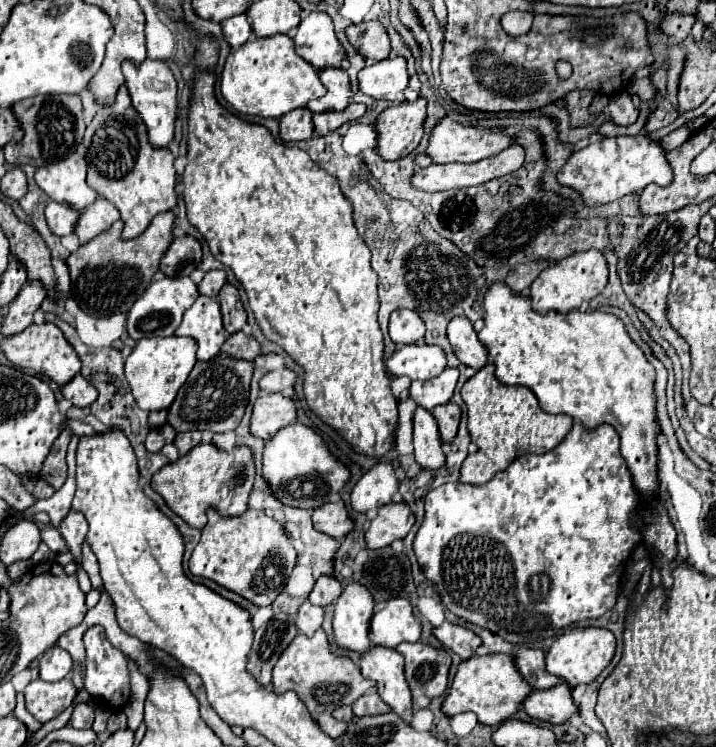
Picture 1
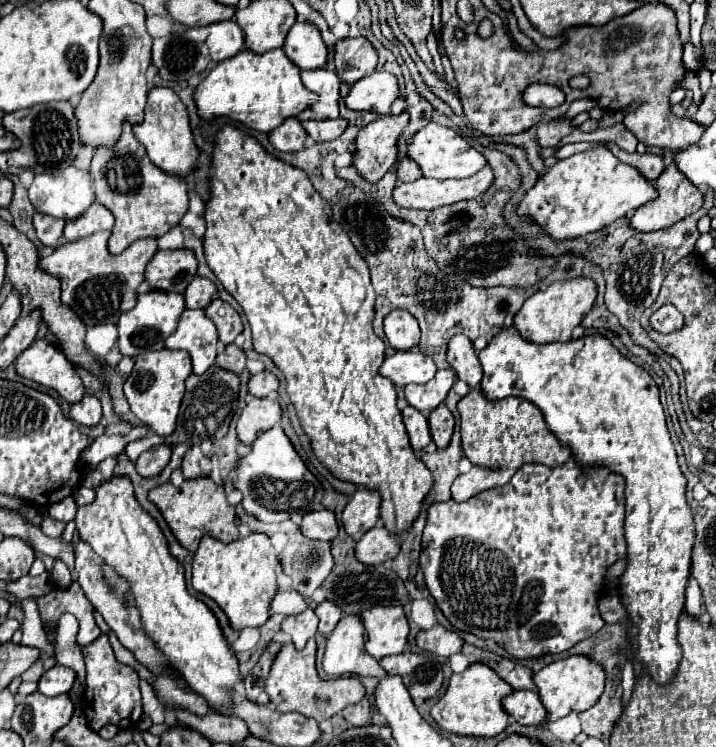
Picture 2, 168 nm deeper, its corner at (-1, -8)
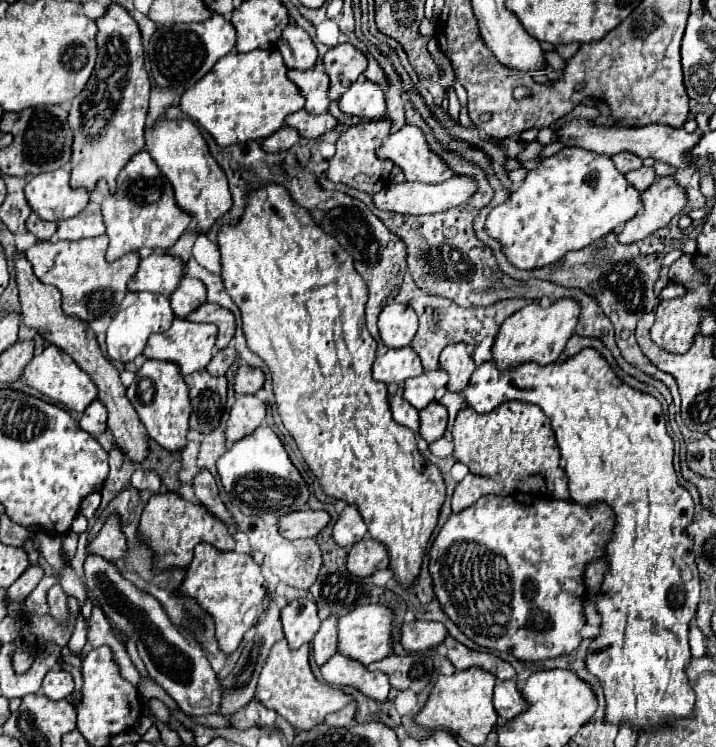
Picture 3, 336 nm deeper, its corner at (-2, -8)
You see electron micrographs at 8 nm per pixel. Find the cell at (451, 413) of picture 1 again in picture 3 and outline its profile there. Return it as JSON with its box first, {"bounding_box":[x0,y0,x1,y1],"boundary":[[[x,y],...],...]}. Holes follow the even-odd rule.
{"bounding_box":[420,402,448,444],"boundary":[[[432,402],[420,412],[420,434],[428,444],[444,436],[446,424],[448,424],[448,412],[440,402]]]}

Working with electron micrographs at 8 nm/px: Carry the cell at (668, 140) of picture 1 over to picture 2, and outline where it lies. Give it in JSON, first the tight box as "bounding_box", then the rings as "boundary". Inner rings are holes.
{"bounding_box":[603,142,663,182],"boundary":[[[603,142],[603,146],[615,156],[619,158],[619,162],[625,162],[633,168],[637,168],[649,182],[657,180],[657,176],[663,172],[663,158],[661,156],[655,156],[655,154],[627,154],[623,152],[615,142]]]}

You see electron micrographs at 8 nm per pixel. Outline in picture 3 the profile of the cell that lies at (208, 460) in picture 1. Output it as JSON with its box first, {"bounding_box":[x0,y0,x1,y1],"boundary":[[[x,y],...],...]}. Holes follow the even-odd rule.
{"bounding_box":[139,492,234,568],"boundary":[[[164,492],[164,494],[152,494],[146,508],[143,509],[139,530],[140,534],[146,538],[146,542],[154,550],[154,560],[158,568],[184,568],[192,562],[194,546],[198,540],[210,542],[218,550],[234,550],[234,538],[224,522],[210,514],[204,506],[190,504],[176,492]]]}

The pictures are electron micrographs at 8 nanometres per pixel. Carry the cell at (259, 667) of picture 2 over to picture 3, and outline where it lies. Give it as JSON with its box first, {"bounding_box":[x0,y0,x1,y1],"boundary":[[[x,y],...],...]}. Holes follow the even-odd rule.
{"bounding_box":[232,700,278,728],"boundary":[[[252,700],[248,706],[244,706],[244,712],[240,710],[236,718],[232,718],[234,728],[250,728],[250,726],[276,726],[278,714],[274,710],[268,710],[264,704]]]}

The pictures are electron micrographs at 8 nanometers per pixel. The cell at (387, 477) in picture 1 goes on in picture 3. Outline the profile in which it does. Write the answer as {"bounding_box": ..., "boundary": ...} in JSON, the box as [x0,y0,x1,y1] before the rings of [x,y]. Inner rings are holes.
{"bounding_box":[334,504,366,548],"boundary":[[[348,504],[342,512],[338,522],[334,524],[334,540],[338,546],[342,548],[350,548],[352,544],[356,544],[358,540],[362,540],[366,536],[366,524],[360,516],[360,512],[356,510],[356,506]]]}

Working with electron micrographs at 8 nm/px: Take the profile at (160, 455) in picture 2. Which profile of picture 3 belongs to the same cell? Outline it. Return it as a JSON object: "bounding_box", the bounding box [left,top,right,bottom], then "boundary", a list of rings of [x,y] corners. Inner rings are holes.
{"bounding_box":[132,470,160,494],"boundary":[[[136,470],[132,474],[132,486],[138,490],[152,490],[154,494],[160,490],[160,476],[156,474],[156,470]]]}

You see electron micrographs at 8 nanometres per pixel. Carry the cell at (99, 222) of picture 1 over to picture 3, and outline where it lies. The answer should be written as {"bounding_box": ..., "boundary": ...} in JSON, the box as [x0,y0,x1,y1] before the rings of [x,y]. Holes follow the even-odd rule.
{"bounding_box":[58,202,106,240],"boundary":[[[90,202],[78,216],[62,220],[58,224],[58,236],[60,240],[80,240],[80,238],[92,238],[106,232],[104,218],[100,212],[98,202]]]}

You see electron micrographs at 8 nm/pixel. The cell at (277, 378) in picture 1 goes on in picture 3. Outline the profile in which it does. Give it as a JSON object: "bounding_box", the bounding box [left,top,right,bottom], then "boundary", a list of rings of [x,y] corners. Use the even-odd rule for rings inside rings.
{"bounding_box":[234,364,266,396],"boundary":[[[242,364],[236,372],[236,378],[234,378],[234,390],[238,396],[244,396],[244,394],[256,394],[266,382],[266,376],[260,368],[252,368],[252,366],[246,366]]]}

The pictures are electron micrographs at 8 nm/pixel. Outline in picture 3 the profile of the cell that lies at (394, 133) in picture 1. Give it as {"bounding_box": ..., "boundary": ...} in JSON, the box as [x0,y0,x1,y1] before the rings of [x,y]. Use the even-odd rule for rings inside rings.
{"bounding_box":[326,118,392,194],"boundary":[[[386,118],[350,126],[336,142],[336,154],[328,160],[330,162],[330,166],[326,170],[328,178],[332,182],[344,182],[344,184],[358,188],[362,192],[368,192],[368,194],[380,192],[384,188],[384,184],[388,182],[392,162],[376,158],[376,146],[380,146],[380,142],[384,142],[384,138],[390,134],[390,126],[392,126],[392,122]]]}

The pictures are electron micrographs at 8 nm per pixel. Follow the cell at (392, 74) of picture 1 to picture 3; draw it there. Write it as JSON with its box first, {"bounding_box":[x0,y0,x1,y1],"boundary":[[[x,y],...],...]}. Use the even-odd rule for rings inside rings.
{"bounding_box":[340,78,386,120],"boundary":[[[358,78],[340,98],[340,110],[350,116],[380,120],[386,116],[386,98],[380,84]]]}

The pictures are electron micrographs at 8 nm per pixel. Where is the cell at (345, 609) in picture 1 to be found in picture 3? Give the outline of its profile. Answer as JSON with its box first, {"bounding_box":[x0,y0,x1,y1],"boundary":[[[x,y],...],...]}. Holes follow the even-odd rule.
{"bounding_box":[322,652,390,700],"boundary":[[[336,652],[322,668],[322,678],[332,686],[354,686],[362,690],[366,696],[374,700],[386,700],[390,682],[386,674],[370,672],[364,664],[352,662],[352,658],[344,658],[344,654]]]}

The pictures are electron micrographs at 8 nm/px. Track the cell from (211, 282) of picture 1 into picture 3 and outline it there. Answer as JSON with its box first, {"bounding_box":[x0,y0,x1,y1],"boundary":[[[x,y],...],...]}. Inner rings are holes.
{"bounding_box":[170,276,206,318],"boundary":[[[184,276],[180,280],[178,290],[170,296],[172,310],[178,318],[186,318],[190,312],[194,312],[198,306],[206,302],[206,286],[190,276]]]}

